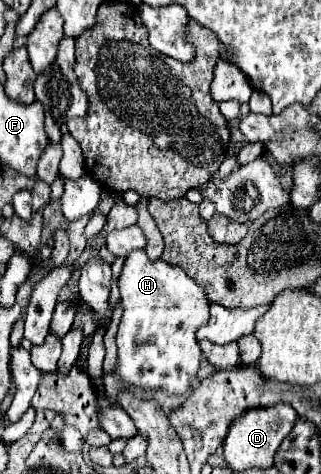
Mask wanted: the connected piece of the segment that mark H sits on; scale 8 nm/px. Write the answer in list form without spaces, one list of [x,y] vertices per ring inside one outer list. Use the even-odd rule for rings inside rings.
[[[134,251],[126,259],[118,287],[122,319],[116,333],[118,359],[112,371],[114,377],[128,389],[166,391],[172,397],[188,393],[202,359],[196,331],[210,319],[206,291],[180,267],[150,261],[144,251]]]

